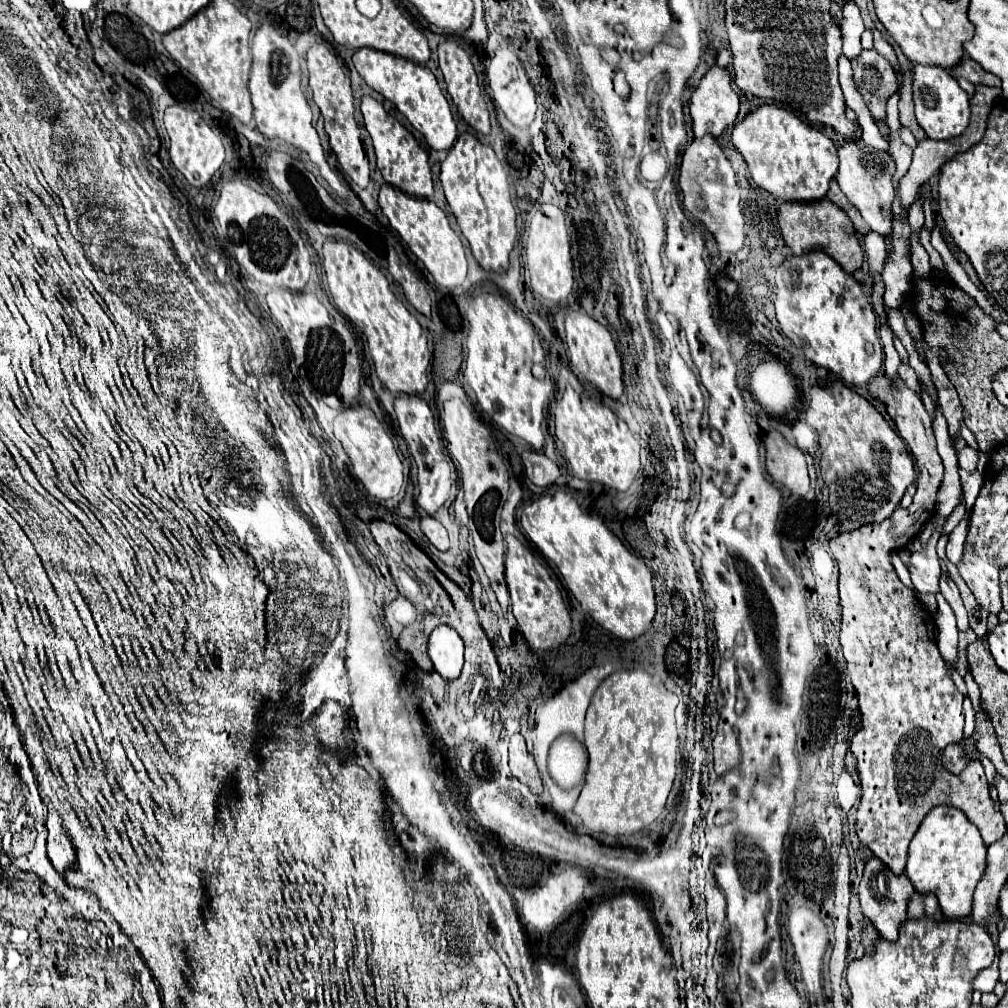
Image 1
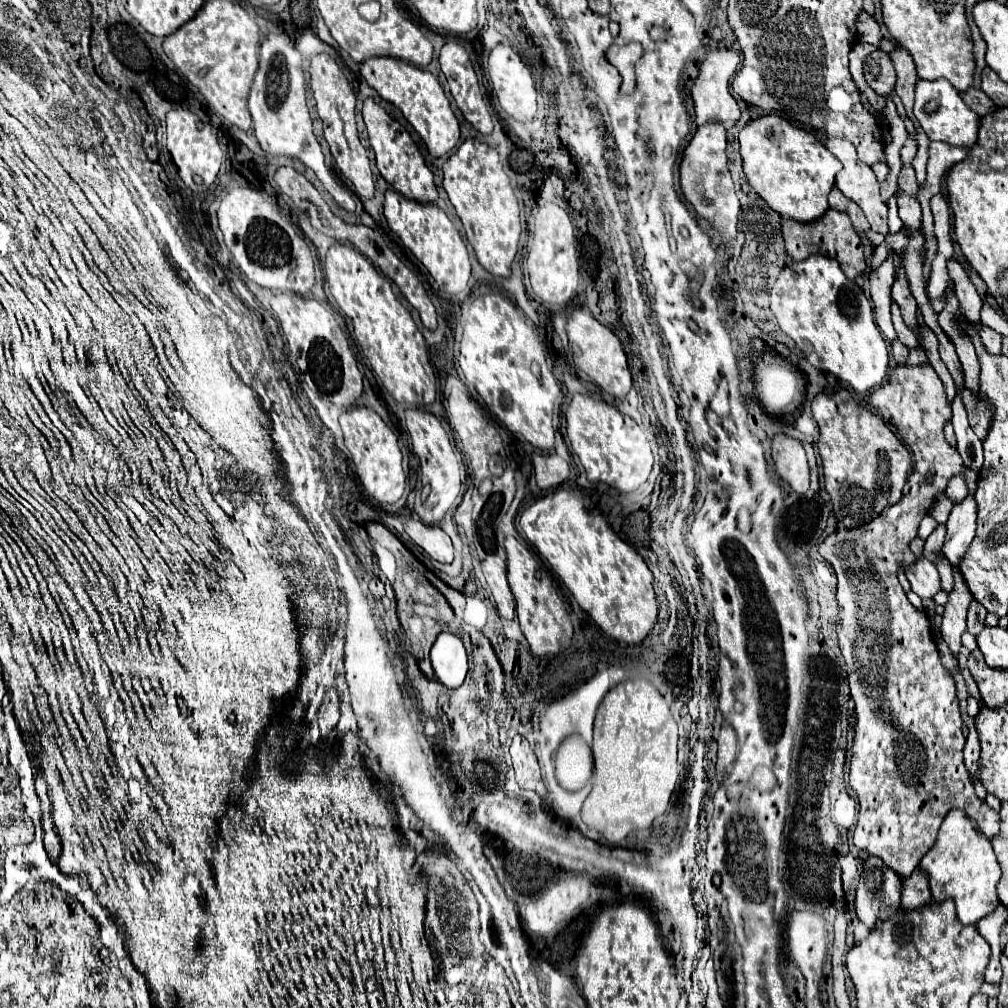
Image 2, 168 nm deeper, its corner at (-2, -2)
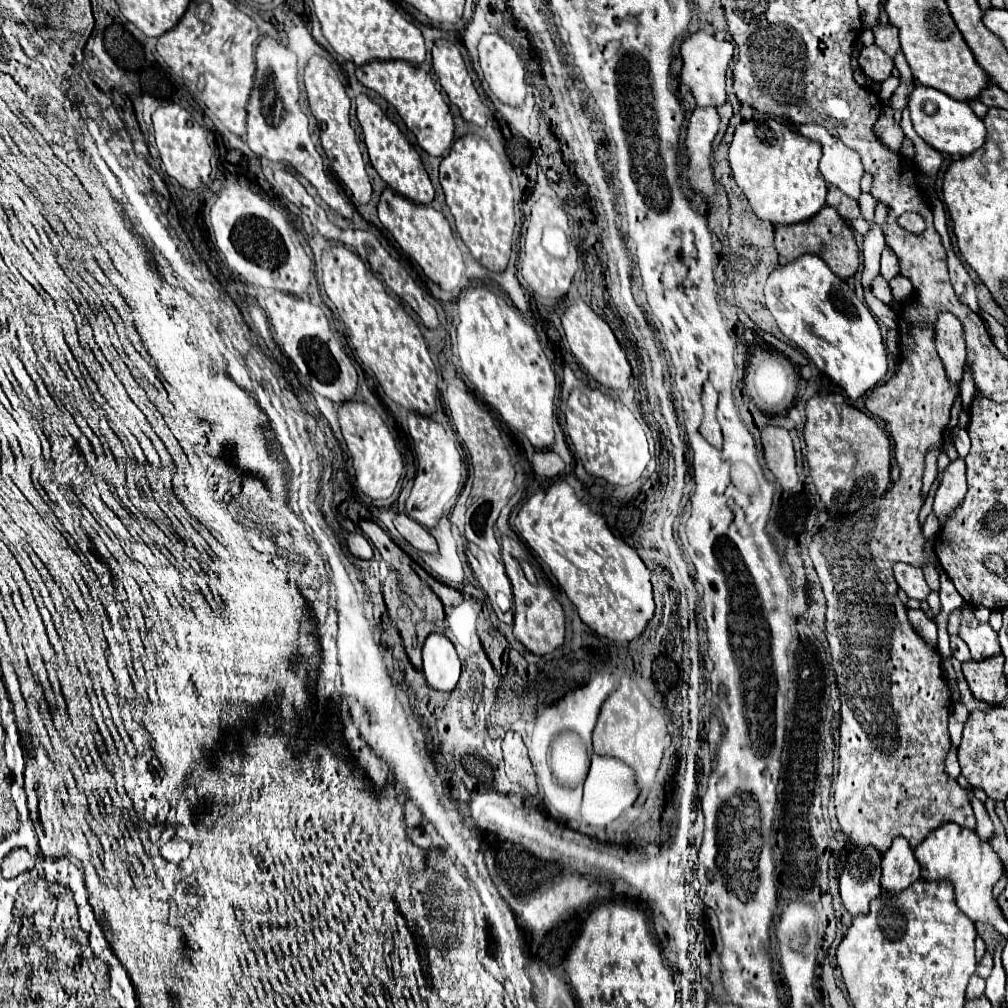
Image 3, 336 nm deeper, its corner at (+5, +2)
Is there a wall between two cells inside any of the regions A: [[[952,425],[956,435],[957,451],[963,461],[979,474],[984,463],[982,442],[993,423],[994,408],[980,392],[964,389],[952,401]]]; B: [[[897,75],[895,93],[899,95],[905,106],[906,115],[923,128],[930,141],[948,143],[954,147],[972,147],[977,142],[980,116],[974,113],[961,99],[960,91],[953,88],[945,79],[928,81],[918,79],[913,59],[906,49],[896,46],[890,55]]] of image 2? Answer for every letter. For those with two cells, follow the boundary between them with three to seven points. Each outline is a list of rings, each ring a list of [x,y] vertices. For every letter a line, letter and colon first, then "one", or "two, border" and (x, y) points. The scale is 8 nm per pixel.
A: two, border (962, 393), (962, 407), (966, 413), (968, 425), (981, 442)
B: two, border (918, 79), (915, 84), (913, 99), (913, 113), (918, 123)

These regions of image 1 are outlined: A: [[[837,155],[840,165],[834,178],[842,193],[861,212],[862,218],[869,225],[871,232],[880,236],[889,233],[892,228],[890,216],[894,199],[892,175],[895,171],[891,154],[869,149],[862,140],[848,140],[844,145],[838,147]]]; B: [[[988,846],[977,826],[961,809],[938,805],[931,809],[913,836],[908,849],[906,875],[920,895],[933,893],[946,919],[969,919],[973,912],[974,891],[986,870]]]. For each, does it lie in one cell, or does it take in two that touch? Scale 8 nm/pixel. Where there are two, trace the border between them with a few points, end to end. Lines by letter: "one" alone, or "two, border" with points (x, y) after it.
A: one
B: one

